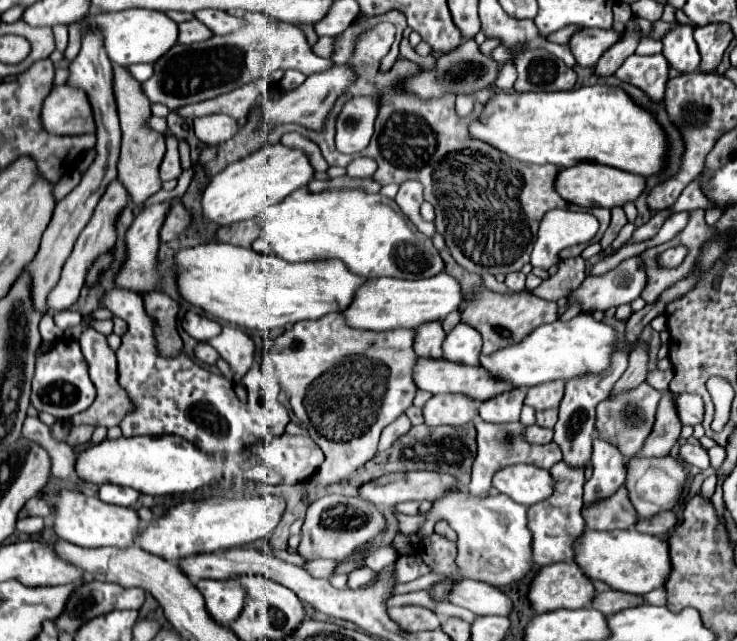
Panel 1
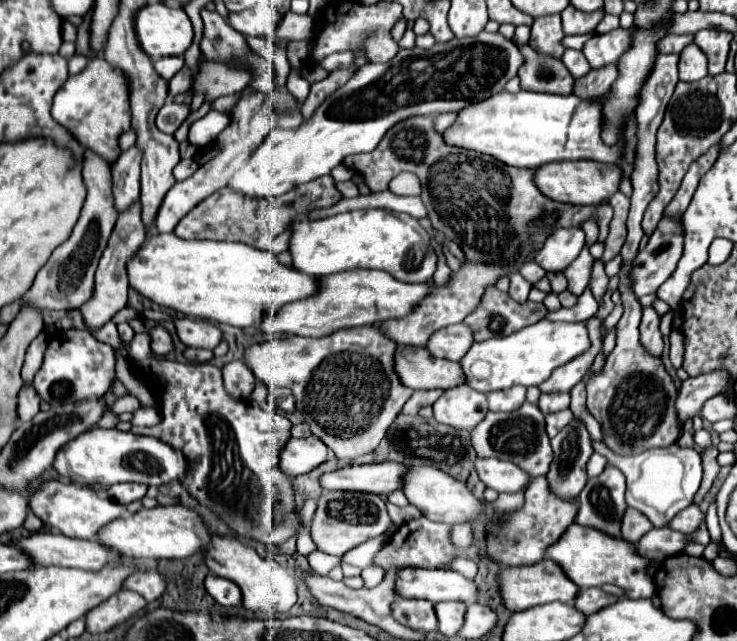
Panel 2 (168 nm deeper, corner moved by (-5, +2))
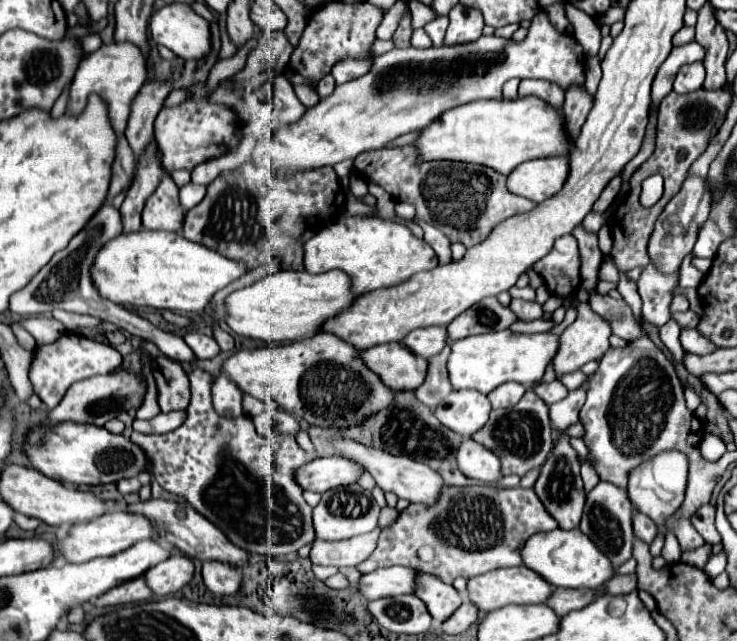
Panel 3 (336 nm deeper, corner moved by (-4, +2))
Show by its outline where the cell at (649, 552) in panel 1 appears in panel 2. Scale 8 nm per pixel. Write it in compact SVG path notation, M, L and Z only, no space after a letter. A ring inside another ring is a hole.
M573 523L571 529L567 529L557 543L547 549L547 557L553 559L563 567L567 577L575 581L579 587L601 587L603 583L613 583L623 589L625 597L629 599L641 599L655 595L655 581L649 575L649 565L657 565L659 561L643 557L637 551L637 545L621 539L621 537L605 537L605 533L599 533L599 529L591 529L579 523Z

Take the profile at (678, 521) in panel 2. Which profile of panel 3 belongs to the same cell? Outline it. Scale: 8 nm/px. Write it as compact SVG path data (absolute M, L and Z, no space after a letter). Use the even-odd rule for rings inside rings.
M702 505L698 511L696 511L696 515L692 517L692 523L694 523L694 527L698 529L698 533L704 537L704 541L706 543L710 543L710 545L716 545L716 543L720 543L720 533L716 531L716 527L714 527L714 505Z

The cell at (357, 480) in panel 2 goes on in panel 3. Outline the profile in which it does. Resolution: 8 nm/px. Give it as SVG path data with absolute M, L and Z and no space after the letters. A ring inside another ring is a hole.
M322 457L298 467L294 471L294 481L304 491L324 493L334 487L356 483L360 473L362 469L346 457Z

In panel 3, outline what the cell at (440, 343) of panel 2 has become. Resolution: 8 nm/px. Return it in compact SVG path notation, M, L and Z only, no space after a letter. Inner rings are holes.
M424 327L410 331L402 345L406 345L414 355L420 355L424 359L434 357L434 353L440 353L446 343L446 327Z

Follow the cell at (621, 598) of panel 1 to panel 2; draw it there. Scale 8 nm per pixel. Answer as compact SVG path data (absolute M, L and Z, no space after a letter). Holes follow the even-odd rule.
M591 587L591 589L581 589L577 599L575 599L575 607L587 615L593 615L613 603L617 603L619 597L617 595L609 595L597 587Z

